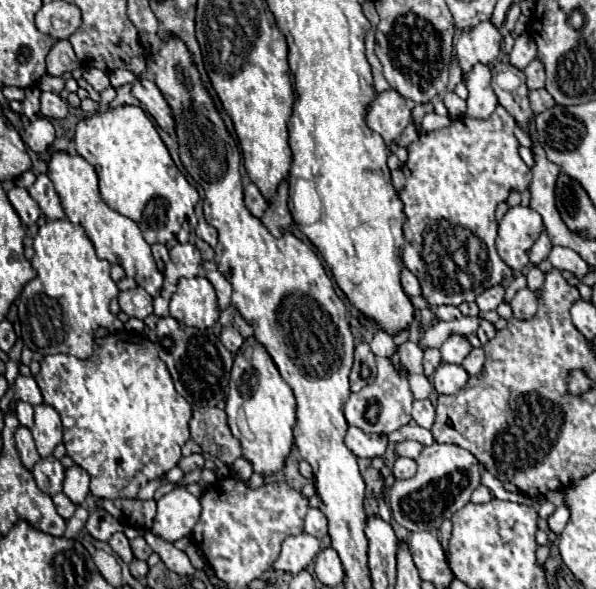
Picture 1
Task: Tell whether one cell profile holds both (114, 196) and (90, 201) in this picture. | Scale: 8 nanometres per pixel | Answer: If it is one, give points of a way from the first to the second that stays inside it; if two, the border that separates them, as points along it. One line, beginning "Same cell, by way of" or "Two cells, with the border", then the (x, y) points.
Two cells, with the border (76, 154), (88, 161), (96, 170), (99, 179), (100, 195), (106, 202), (106, 205), (135, 221), (144, 239), (151, 246)

